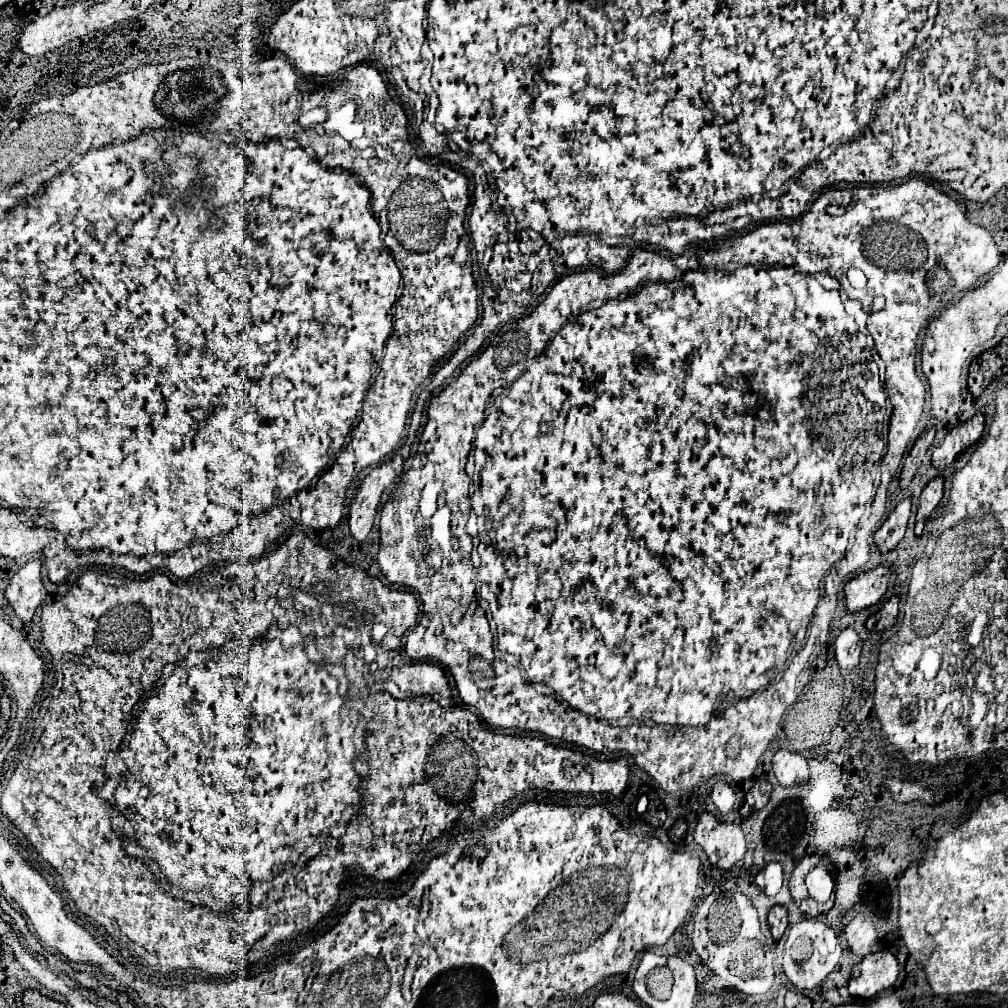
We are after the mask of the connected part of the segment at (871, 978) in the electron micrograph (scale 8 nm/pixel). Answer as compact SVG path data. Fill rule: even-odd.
M892 952L868 954L860 964L852 968L848 990L854 998L872 998L878 992L890 988L898 978L900 966Z

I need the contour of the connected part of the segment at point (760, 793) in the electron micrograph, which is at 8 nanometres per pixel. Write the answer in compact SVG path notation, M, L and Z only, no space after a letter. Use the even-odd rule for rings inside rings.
M764 778L756 780L756 784L748 790L748 794L746 794L746 798L744 798L742 806L740 806L740 814L744 818L748 818L752 812L764 808L768 798L770 798L770 792L772 792L772 786L770 786L768 780L764 780Z

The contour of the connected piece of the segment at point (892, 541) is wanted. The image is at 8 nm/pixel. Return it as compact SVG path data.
M906 496L896 508L890 512L890 516L884 520L884 524L876 530L874 540L880 548L880 552L892 550L904 536L908 518L910 518L910 506L912 506L912 496Z

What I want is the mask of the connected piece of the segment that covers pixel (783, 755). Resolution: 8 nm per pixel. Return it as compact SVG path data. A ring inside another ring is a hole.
M778 750L772 758L772 772L782 786L796 786L808 780L808 762L796 752Z

